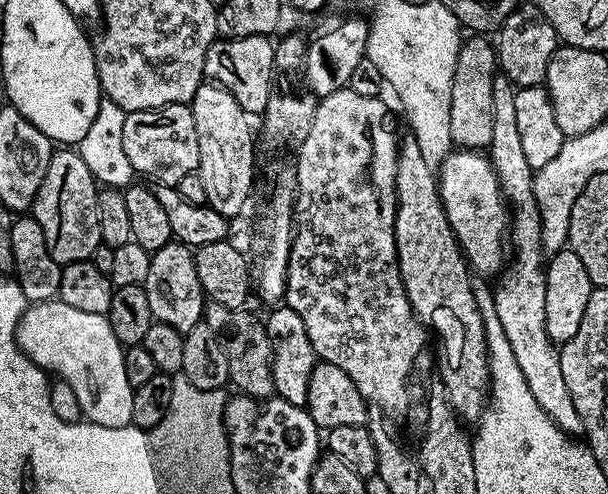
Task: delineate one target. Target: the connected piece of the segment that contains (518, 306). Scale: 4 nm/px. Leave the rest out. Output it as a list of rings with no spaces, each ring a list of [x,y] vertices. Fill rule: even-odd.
[[[497,75],[494,79],[494,135],[486,153],[496,172],[500,192],[503,193],[510,210],[510,260],[503,266],[502,272],[499,274],[500,286],[495,286],[492,289],[494,311],[498,311],[498,320],[502,322],[502,331],[506,331],[506,340],[510,343],[510,351],[514,351],[518,367],[522,367],[526,385],[530,387],[530,393],[534,395],[534,399],[538,399],[538,405],[550,415],[550,419],[565,435],[580,435],[584,432],[582,419],[578,415],[578,411],[574,411],[574,399],[570,399],[570,387],[566,387],[566,379],[562,379],[560,349],[557,342],[552,341],[546,331],[546,275],[544,274],[546,255],[540,242],[538,199],[534,199],[534,191],[532,190],[534,171],[530,167],[530,163],[526,163],[526,154],[522,152],[522,142],[518,136],[518,123],[514,112],[515,94],[516,89],[512,82],[503,75]]]

